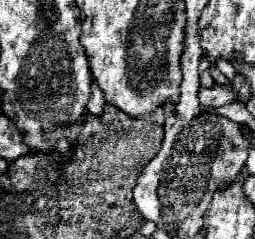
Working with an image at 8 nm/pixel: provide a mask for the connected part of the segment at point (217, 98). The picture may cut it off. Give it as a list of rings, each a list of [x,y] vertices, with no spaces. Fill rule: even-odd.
[[[215,85],[213,89],[201,89],[199,91],[199,101],[201,105],[207,107],[221,107],[227,103],[237,101],[237,91],[233,91],[231,87],[223,87],[223,85]]]

